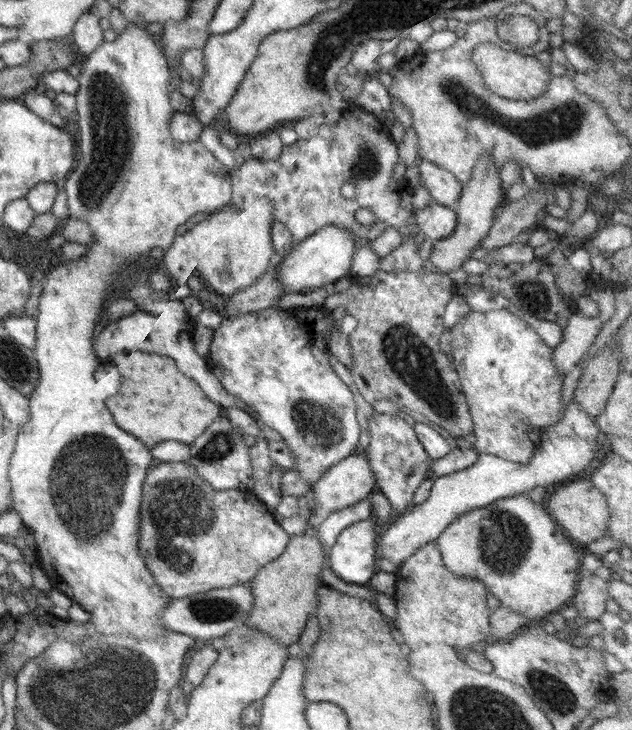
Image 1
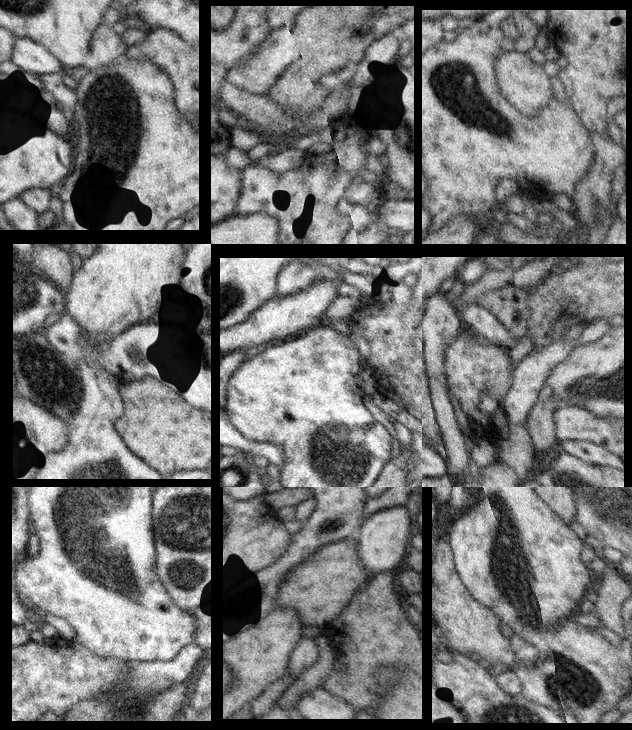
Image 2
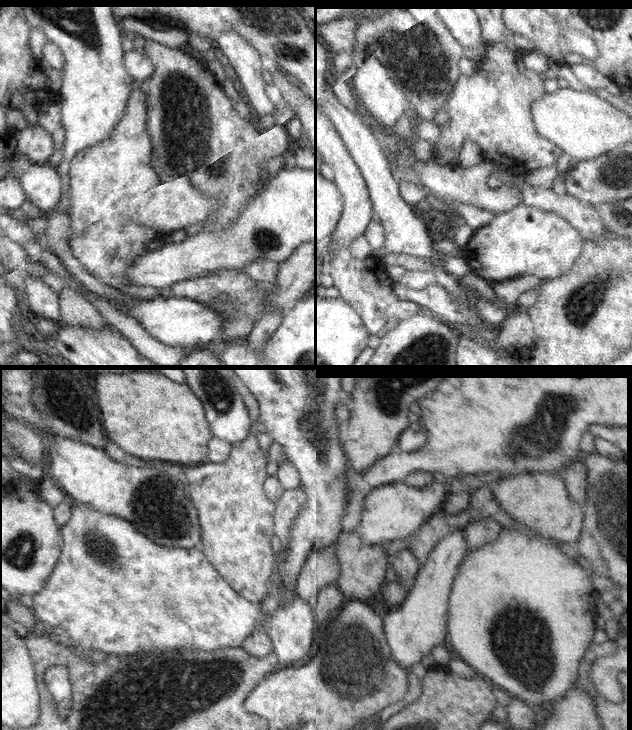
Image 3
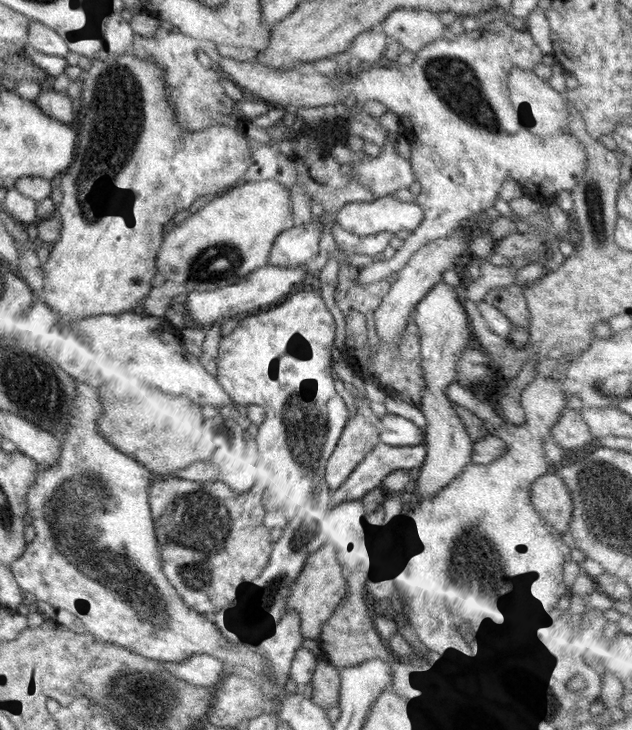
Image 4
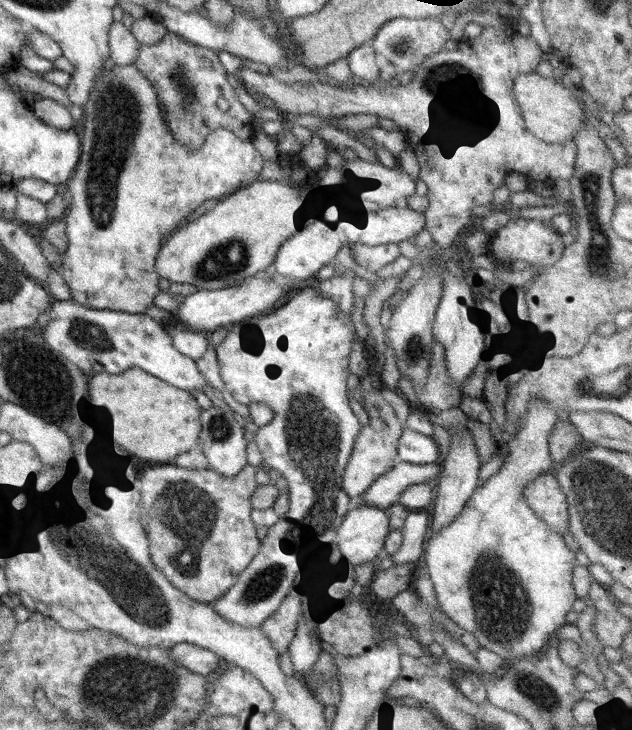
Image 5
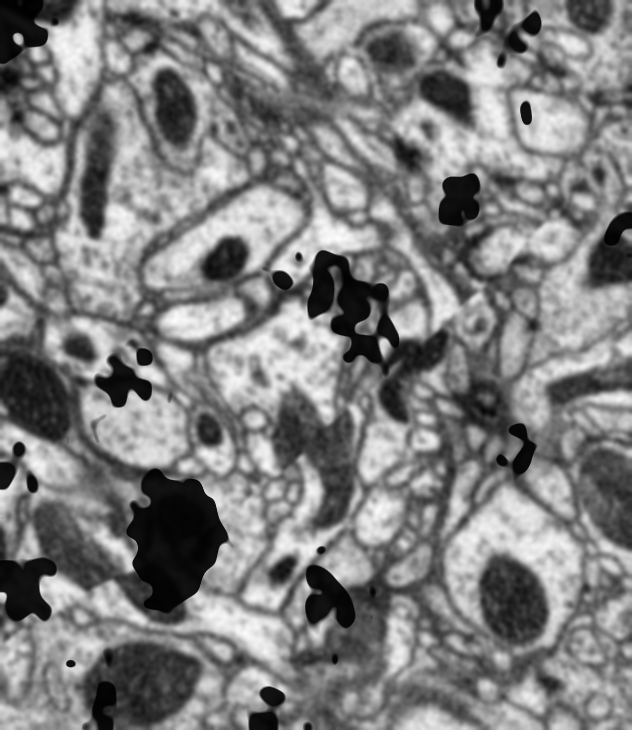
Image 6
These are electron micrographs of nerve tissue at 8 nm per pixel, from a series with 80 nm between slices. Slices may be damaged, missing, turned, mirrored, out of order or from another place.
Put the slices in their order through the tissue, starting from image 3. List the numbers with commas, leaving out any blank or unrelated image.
3, 6, 5, 4, 2, 1

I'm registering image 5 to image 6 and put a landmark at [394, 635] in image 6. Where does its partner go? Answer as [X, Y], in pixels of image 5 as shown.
[383, 644]

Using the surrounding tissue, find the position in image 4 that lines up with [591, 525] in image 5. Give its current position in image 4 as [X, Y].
[589, 521]

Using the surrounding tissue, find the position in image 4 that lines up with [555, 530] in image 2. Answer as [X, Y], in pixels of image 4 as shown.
[547, 544]

